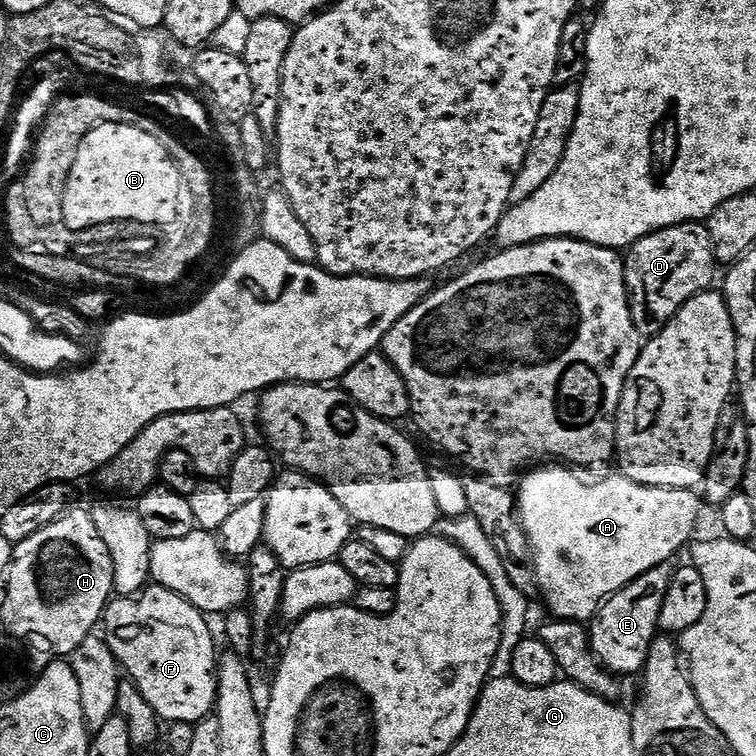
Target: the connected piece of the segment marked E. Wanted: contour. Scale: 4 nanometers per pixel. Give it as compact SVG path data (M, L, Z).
M671 563L659 564L654 566L654 570L646 570L646 574L634 578L634 582L608 599L592 617L590 647L609 672L621 678L632 676L635 672L636 675L643 673L650 646L658 635L662 602L666 598L666 590L670 590L673 571Z

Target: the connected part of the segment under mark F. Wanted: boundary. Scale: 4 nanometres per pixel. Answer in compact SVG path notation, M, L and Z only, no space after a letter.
M148 586L134 596L113 599L104 610L104 639L108 641L127 679L136 684L161 721L197 725L207 716L213 715L216 707L218 651L212 641L212 632L204 620L207 620L205 613L200 612L189 600L159 586Z

